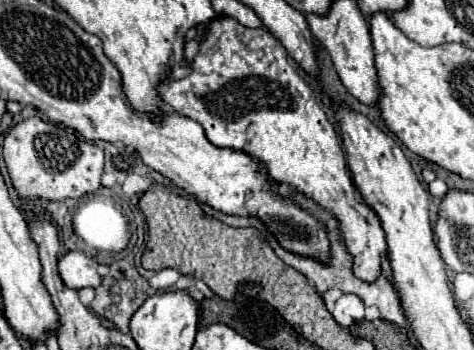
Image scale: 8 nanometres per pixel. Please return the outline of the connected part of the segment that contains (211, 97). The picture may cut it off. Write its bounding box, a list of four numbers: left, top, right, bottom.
[158,16,386,282]

